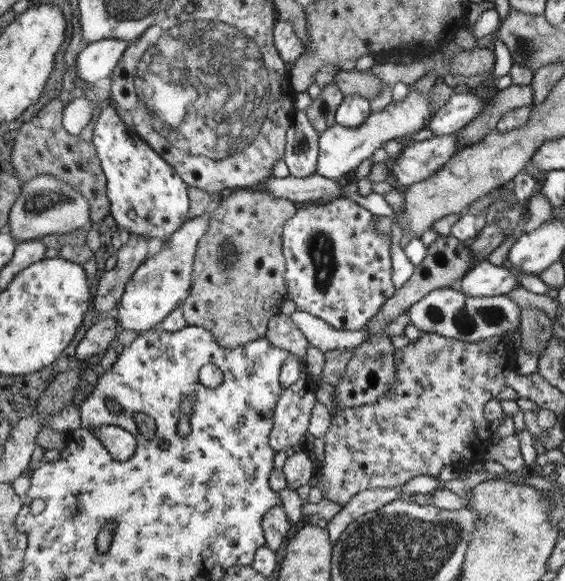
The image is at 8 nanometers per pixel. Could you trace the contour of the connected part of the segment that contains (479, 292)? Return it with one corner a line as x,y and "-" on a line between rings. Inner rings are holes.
486,260
478,262
458,286
458,290
468,296
508,296
514,288
522,288
518,276
504,266
494,266

